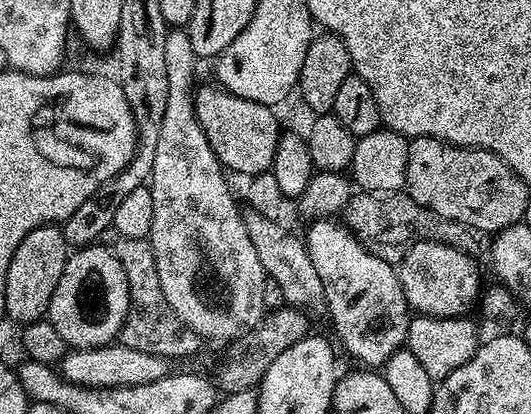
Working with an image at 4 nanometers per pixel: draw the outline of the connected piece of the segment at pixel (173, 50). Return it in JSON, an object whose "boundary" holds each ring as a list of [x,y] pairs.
{"boundary":[[[167,29],[164,65],[168,71],[168,104],[164,107],[164,120],[160,120],[160,140],[156,144],[156,160],[152,160],[148,183],[152,192],[152,232],[149,240],[156,256],[160,288],[164,288],[164,300],[168,300],[172,312],[176,312],[188,328],[195,330],[199,339],[233,340],[254,329],[267,313],[264,304],[267,276],[260,264],[260,256],[256,256],[256,248],[248,237],[243,211],[238,211],[238,202],[226,183],[227,171],[209,146],[208,136],[194,111],[194,69],[200,65],[200,59],[185,29]]]}

